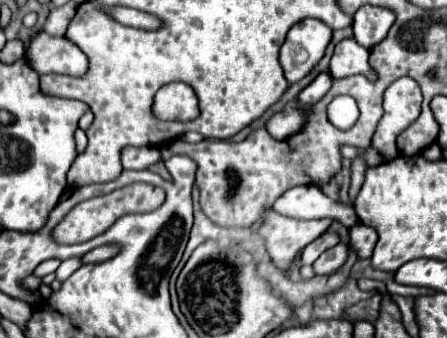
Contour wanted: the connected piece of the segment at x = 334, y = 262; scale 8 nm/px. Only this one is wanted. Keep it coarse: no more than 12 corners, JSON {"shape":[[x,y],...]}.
{"shape":[[345,244],[322,252],[312,264],[316,274],[330,276],[348,260]]}

